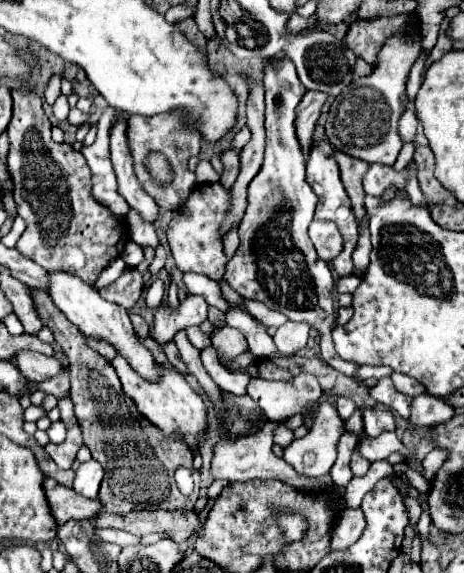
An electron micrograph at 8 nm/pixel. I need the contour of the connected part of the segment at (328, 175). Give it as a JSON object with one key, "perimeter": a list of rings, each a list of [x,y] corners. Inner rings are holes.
{"perimeter":[[[321,141],[317,145],[313,145],[311,149],[311,155],[307,159],[307,181],[311,185],[311,189],[317,193],[319,201],[317,201],[317,209],[315,209],[315,217],[317,219],[325,219],[325,221],[333,221],[341,235],[343,235],[343,250],[333,261],[331,261],[331,267],[337,275],[351,275],[351,273],[357,273],[355,271],[355,265],[353,265],[353,259],[351,259],[351,253],[357,245],[358,239],[358,225],[355,221],[355,215],[353,215],[353,209],[351,209],[351,201],[349,201],[349,195],[345,193],[345,187],[339,179],[339,167],[337,167],[337,161],[335,161],[335,155],[333,155],[333,147],[327,143],[327,141]]]}

